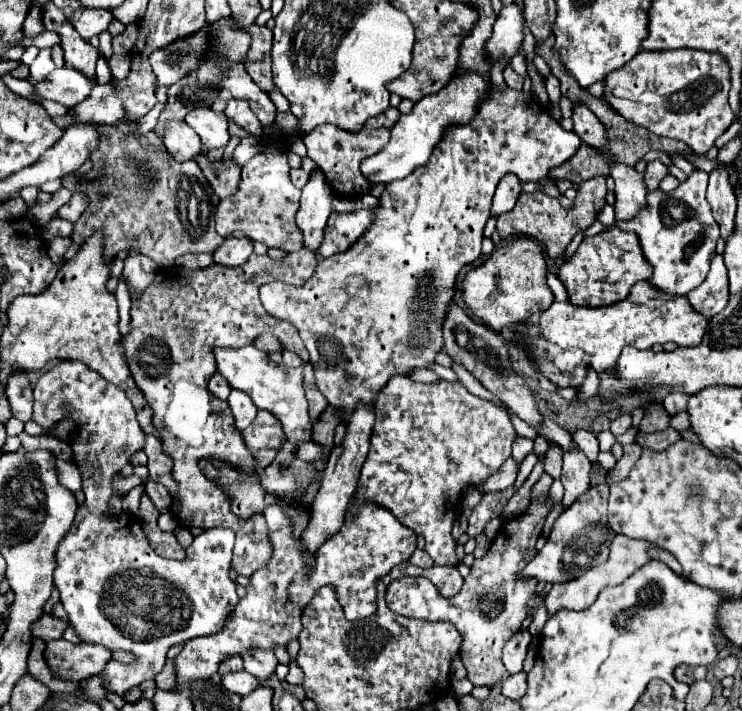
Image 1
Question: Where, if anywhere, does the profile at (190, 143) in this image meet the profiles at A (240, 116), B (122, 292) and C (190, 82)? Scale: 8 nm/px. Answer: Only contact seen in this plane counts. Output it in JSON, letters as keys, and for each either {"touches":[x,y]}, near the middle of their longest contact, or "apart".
{"A":"apart","B":"apart","C":{"touches":[171,122]}}

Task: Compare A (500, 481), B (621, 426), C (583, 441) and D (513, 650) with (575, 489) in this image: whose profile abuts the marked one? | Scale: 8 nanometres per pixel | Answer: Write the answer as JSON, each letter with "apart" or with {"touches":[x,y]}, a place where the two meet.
{"A":"apart","B":"apart","C":{"touches":[582,450]},"D":"apart"}

